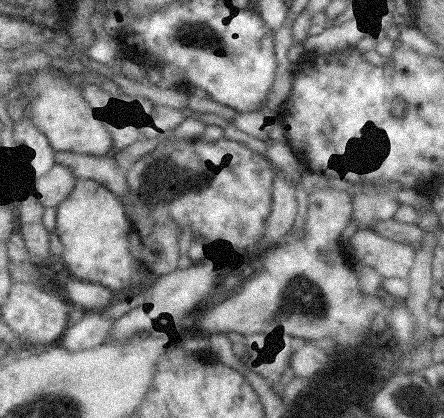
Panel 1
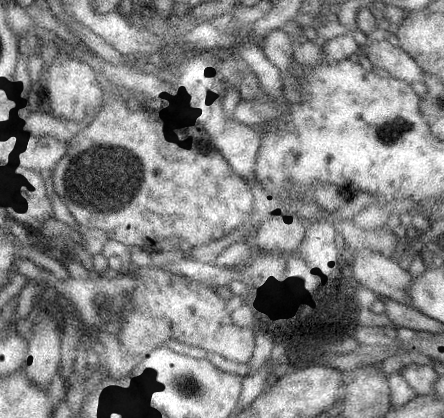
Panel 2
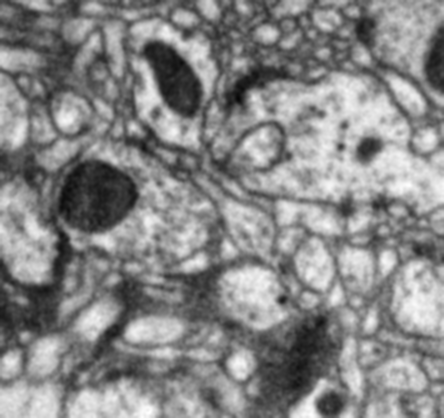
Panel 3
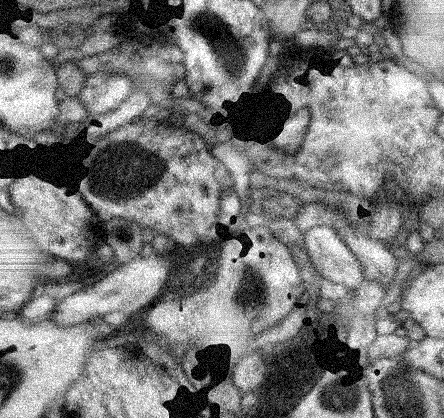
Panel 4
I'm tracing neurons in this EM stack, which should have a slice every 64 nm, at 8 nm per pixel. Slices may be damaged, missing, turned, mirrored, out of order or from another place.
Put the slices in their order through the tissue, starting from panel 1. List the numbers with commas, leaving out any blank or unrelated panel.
1, 4, 3, 2

